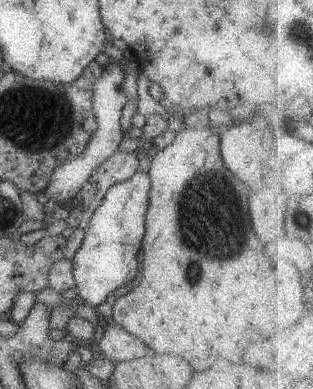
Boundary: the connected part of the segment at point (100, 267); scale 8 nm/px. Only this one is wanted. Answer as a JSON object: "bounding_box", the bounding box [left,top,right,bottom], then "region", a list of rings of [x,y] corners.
{"bounding_box":[73,170,150,308],"region":[[[138,170],[128,180],[111,186],[104,200],[95,208],[82,246],[73,258],[73,275],[77,282],[79,301],[97,308],[120,286],[137,281],[140,266],[136,254],[145,235],[150,189],[149,174]]]}

